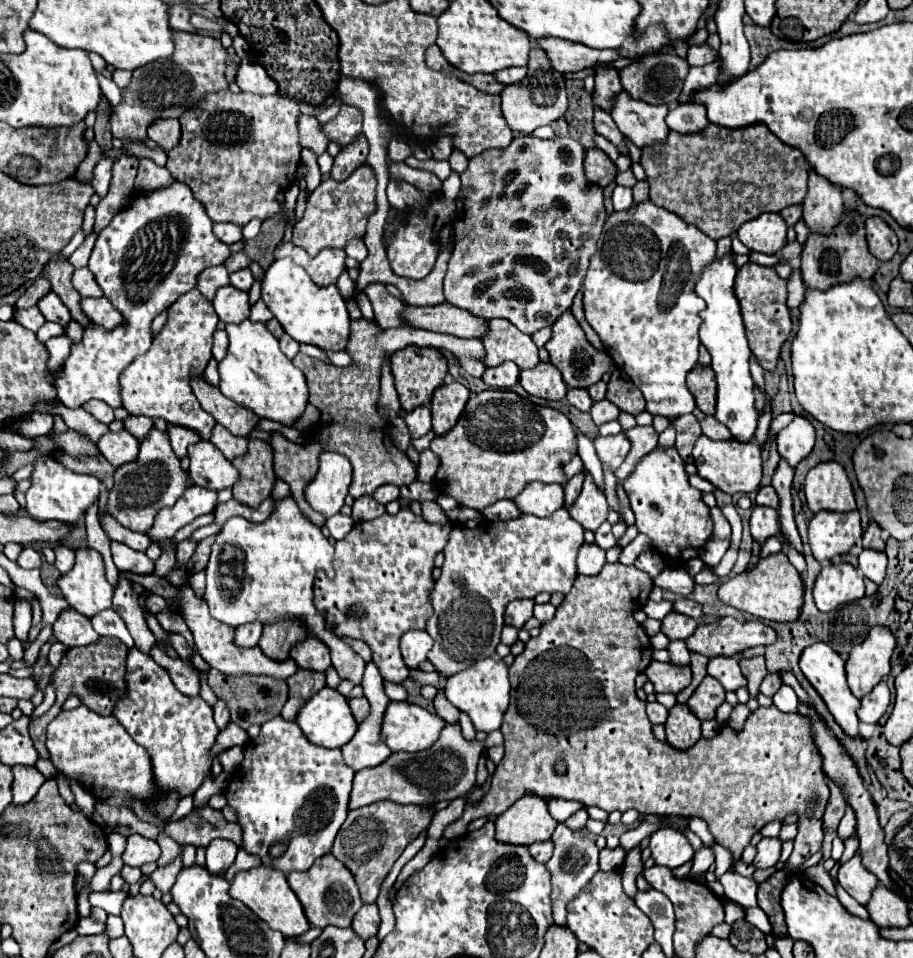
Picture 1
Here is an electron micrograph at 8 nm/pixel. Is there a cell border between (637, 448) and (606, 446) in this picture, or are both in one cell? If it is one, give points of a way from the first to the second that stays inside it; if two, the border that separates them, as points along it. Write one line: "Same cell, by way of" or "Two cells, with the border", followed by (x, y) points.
Two cells, with the border (614, 472), (616, 472), (616, 468), (623, 464), (625, 457), (627, 457), (630, 451), (630, 441), (626, 438), (625, 432)

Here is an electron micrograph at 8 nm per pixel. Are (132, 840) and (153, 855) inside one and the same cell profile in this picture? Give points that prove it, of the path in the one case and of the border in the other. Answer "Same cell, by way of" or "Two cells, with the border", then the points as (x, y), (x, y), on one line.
Same cell, by way of (145, 848)

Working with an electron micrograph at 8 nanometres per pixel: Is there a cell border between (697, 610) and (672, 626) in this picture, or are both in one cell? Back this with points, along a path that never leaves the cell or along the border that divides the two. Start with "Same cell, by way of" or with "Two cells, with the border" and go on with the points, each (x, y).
Two cells, with the border (673, 610), (685, 615), (689, 615), (689, 617), (693, 617), (693, 619), (696, 619), (698, 622)

